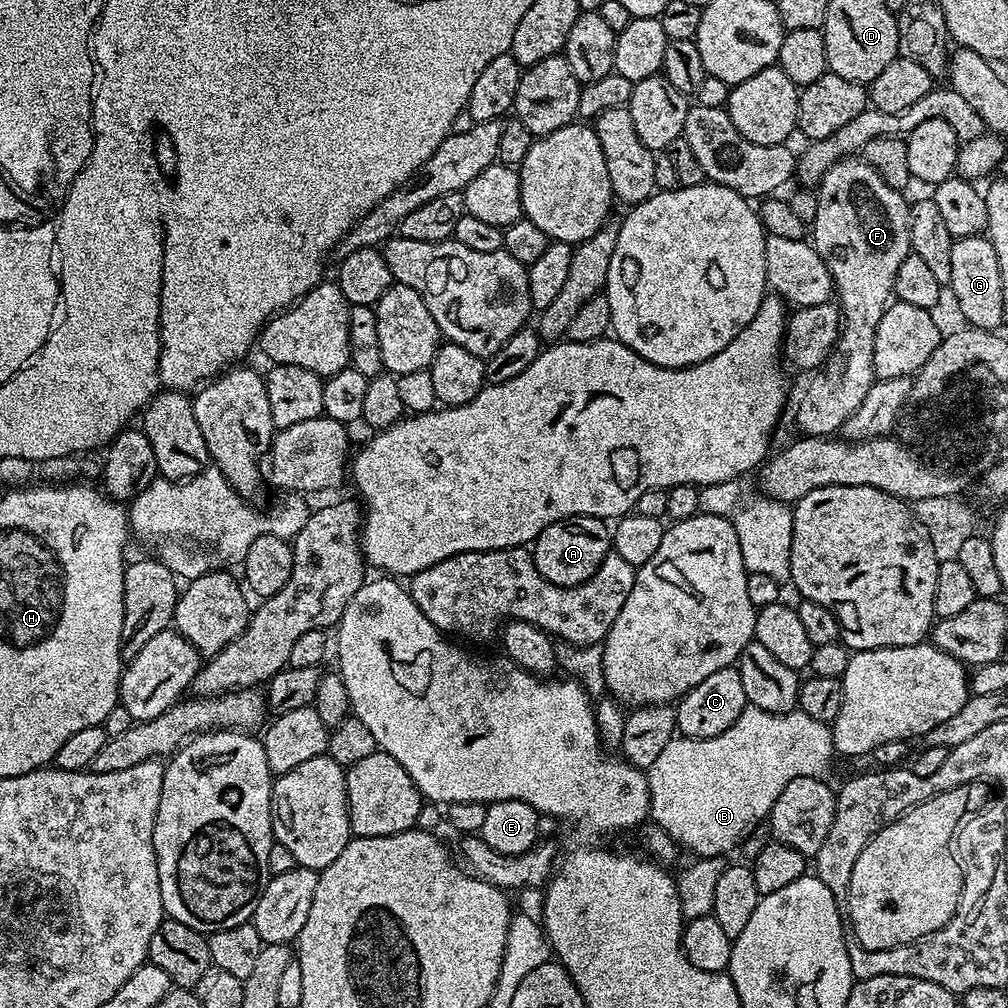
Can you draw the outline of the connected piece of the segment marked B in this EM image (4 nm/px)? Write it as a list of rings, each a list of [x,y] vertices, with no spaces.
[[[749,706],[742,710],[742,714],[738,714],[730,730],[722,730],[722,734],[714,738],[673,738],[666,750],[658,754],[654,766],[646,772],[650,786],[651,819],[655,827],[665,831],[681,849],[689,848],[693,857],[729,854],[728,852],[734,851],[763,820],[765,823],[771,817],[774,802],[778,802],[778,794],[786,790],[786,782],[801,776],[800,756],[827,760],[831,764],[834,760],[831,727],[799,710],[774,714]]]

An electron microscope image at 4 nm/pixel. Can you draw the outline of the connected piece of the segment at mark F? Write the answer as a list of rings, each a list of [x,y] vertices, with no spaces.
[[[845,158],[840,160],[834,166],[830,166],[830,170],[826,172],[818,185],[816,197],[818,198],[818,210],[814,214],[814,218],[810,222],[810,243],[815,248],[818,255],[826,262],[826,266],[832,275],[832,283],[834,285],[835,295],[838,297],[838,307],[842,313],[842,324],[840,337],[836,340],[836,346],[832,349],[831,356],[824,361],[822,367],[815,373],[816,376],[808,384],[808,389],[800,396],[800,401],[796,404],[796,424],[799,430],[805,436],[832,436],[839,433],[844,427],[846,418],[850,418],[850,414],[854,414],[854,410],[858,410],[858,406],[862,406],[862,398],[866,398],[866,394],[870,391],[870,386],[875,384],[876,371],[872,363],[874,362],[874,334],[878,322],[882,318],[882,314],[888,309],[890,301],[893,299],[894,278],[898,274],[898,266],[902,266],[902,262],[912,252],[912,243],[910,242],[910,214],[908,213],[909,201],[904,201],[905,193],[898,188],[891,188],[885,180],[878,174],[878,170],[874,170],[874,166],[867,164],[862,158]]]

